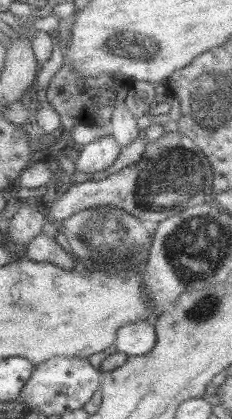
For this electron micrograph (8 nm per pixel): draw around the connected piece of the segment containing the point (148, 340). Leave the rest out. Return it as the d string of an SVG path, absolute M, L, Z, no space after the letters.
M152 320L125 323L117 331L117 350L130 357L147 354L155 346L155 342L157 342L157 335Z

